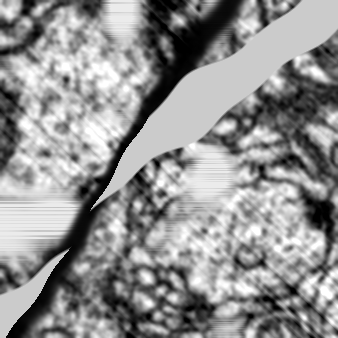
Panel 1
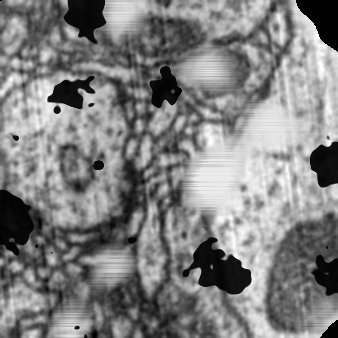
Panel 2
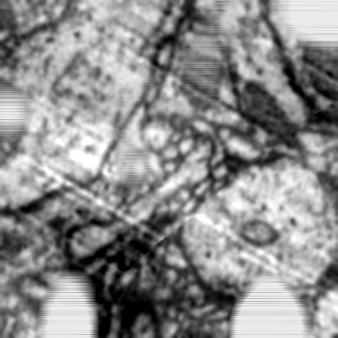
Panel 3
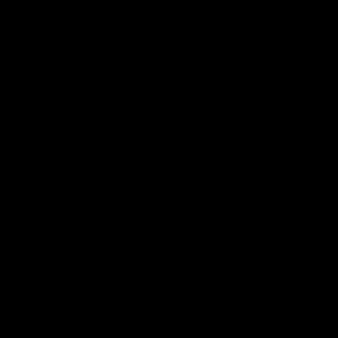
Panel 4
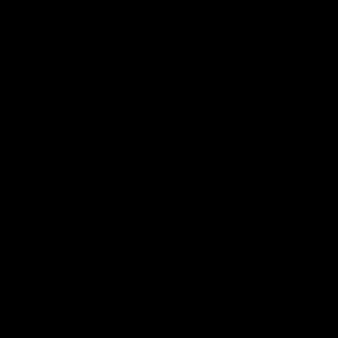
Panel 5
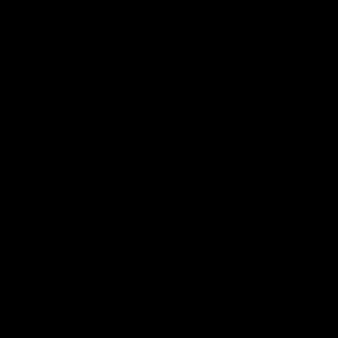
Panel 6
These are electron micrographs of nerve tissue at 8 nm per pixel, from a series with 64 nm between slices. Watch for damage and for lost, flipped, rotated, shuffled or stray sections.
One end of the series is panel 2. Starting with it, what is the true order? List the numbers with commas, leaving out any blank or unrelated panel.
2, 3, 1

